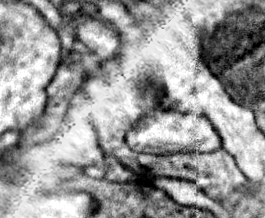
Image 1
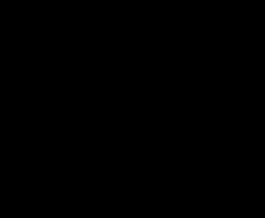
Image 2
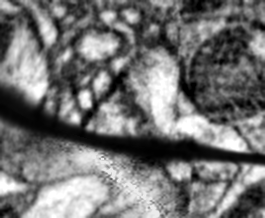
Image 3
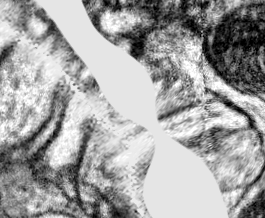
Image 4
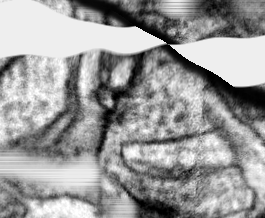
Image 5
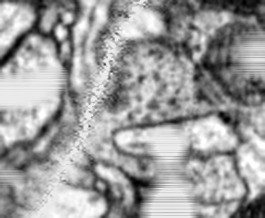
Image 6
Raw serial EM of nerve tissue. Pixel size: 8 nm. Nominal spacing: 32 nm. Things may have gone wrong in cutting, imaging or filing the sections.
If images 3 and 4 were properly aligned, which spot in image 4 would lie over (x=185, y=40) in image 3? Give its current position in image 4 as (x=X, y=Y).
(x=208, y=8)

